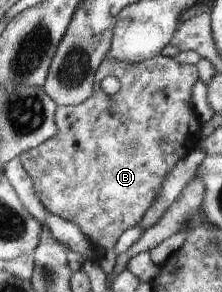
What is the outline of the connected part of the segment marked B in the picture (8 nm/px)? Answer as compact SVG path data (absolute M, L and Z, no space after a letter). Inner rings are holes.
M161 54L138 64L109 59L101 62L89 99L76 106L57 107L56 135L19 155L23 169L31 178L33 193L43 207L77 225L94 248L113 249L121 234L141 221L175 164L200 145L204 136L203 123L189 103L191 86L199 80L197 74L195 65L179 64L172 57ZM105 77L119 79L120 89L114 95L108 95L101 88Z

